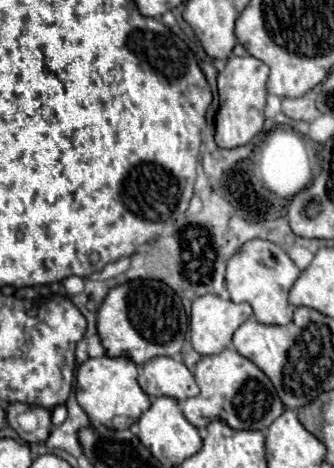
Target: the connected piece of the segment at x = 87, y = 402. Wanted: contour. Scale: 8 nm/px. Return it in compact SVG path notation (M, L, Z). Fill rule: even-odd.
M104 355L84 361L76 373L76 399L92 421L100 421L110 429L130 429L150 407L150 397L138 385L138 365L128 357Z

